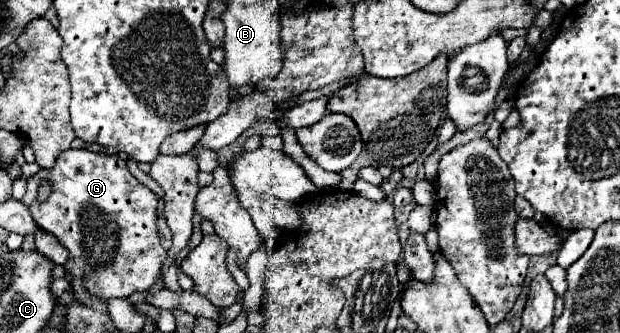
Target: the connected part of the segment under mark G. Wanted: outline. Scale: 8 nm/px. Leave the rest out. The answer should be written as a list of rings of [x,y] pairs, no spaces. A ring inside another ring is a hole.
[[[69,149],[57,157],[53,169],[41,169],[37,175],[27,179],[27,191],[21,203],[29,207],[29,213],[39,229],[55,235],[69,251],[69,263],[65,269],[73,277],[81,279],[91,295],[101,299],[131,297],[133,293],[145,291],[159,281],[167,251],[161,247],[157,235],[157,197],[129,173],[121,157],[107,157],[85,149]],[[41,181],[51,183],[51,195],[45,201],[37,201]]]

